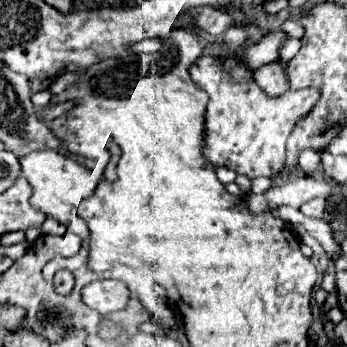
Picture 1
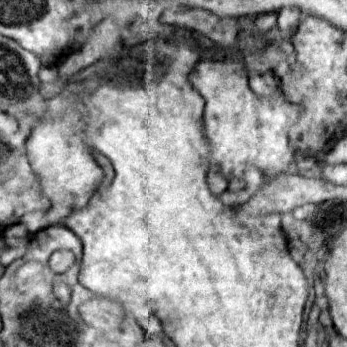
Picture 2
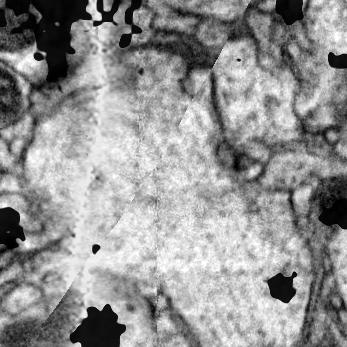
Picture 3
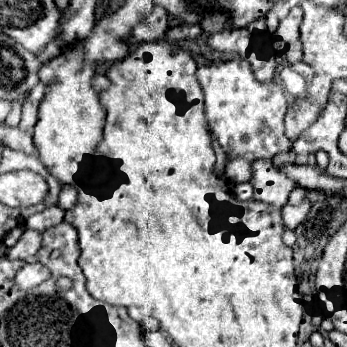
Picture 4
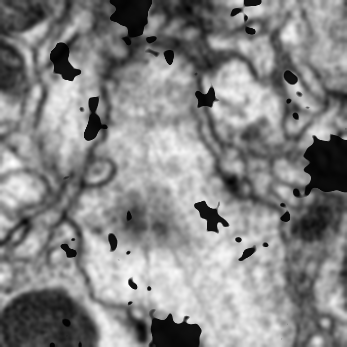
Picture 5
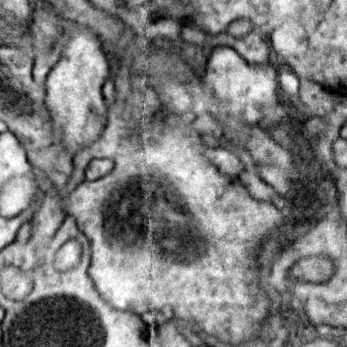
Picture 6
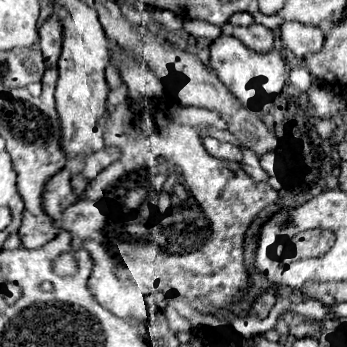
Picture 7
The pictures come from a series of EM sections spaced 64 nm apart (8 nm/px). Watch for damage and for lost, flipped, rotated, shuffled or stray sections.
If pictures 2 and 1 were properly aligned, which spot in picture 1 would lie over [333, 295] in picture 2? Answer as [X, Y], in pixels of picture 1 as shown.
[340, 281]

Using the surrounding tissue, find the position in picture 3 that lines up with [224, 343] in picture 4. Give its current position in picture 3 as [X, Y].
[233, 320]

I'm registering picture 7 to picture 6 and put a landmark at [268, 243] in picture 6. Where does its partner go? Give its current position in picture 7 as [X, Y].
[267, 224]

